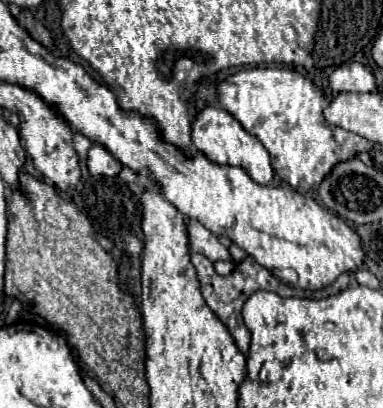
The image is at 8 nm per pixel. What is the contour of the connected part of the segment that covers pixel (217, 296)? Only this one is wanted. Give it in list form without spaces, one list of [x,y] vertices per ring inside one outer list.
[[[192,253],[192,263],[194,263],[196,271],[198,271],[200,289],[202,289],[202,295],[204,295],[204,299],[206,299],[208,307],[210,307],[210,309],[218,315],[218,319],[228,327],[228,331],[232,333],[232,337],[234,337],[238,349],[240,349],[244,355],[246,355],[248,349],[250,349],[250,331],[248,331],[248,327],[246,327],[244,321],[242,321],[242,305],[246,303],[246,299],[248,299],[252,293],[256,293],[256,291],[274,291],[274,293],[280,293],[280,297],[324,299],[324,297],[332,297],[332,295],[344,291],[344,289],[350,285],[350,277],[344,273],[344,275],[340,275],[340,277],[334,281],[334,285],[330,285],[328,289],[322,289],[322,291],[318,291],[318,293],[310,293],[310,291],[304,293],[302,289],[294,289],[294,287],[288,287],[288,285],[284,285],[282,281],[278,281],[268,269],[264,269],[262,265],[258,265],[250,255],[248,255],[244,261],[236,263],[234,271],[232,271],[228,277],[220,277],[220,275],[214,271],[212,261],[208,261],[206,257],[200,257],[200,253]]]

